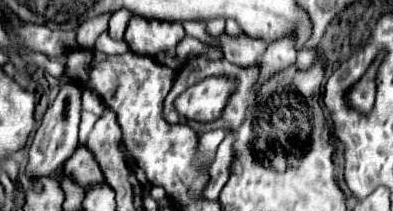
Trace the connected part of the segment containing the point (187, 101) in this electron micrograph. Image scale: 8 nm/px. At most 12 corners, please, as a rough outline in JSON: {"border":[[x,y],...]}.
{"border":[[213,76],[175,100],[183,116],[211,122],[221,116],[235,80]]}

